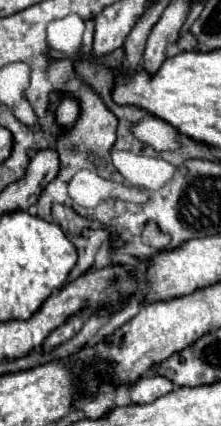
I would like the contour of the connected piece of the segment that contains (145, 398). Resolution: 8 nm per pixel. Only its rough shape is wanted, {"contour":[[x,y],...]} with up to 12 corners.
{"contour":[[162,376],[138,378],[128,388],[132,404],[150,404],[172,390]]}

